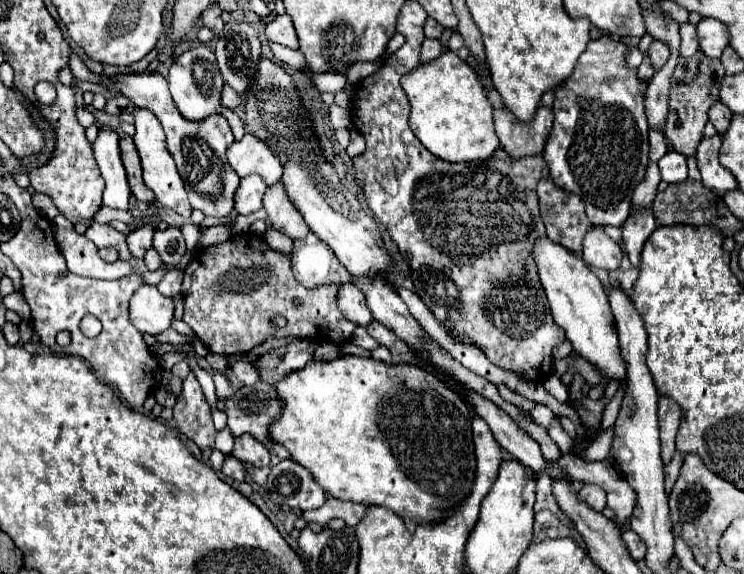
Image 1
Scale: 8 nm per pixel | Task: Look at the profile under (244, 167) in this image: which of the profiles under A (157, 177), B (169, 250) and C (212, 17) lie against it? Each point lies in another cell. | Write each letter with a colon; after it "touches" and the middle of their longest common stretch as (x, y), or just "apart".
A: apart
B: apart
C: apart

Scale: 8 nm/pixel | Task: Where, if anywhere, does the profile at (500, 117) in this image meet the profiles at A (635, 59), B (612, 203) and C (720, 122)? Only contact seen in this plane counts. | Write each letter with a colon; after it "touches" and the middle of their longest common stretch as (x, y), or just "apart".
A: apart
B: touches (550, 131)
C: apart

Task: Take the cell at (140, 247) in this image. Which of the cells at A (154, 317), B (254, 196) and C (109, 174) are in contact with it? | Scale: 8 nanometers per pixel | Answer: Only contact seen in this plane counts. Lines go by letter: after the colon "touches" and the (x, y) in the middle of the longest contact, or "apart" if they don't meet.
A: apart
B: apart
C: apart

